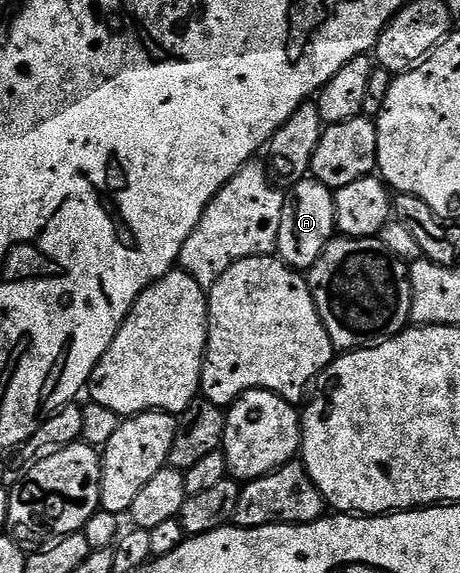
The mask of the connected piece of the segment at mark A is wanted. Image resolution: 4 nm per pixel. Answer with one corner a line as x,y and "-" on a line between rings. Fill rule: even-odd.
310,176
295,184
288,191
283,221
279,224
279,240
277,254
282,262
292,266
298,272
308,271
319,260
325,250
325,245
333,241
337,225
335,224
334,191

